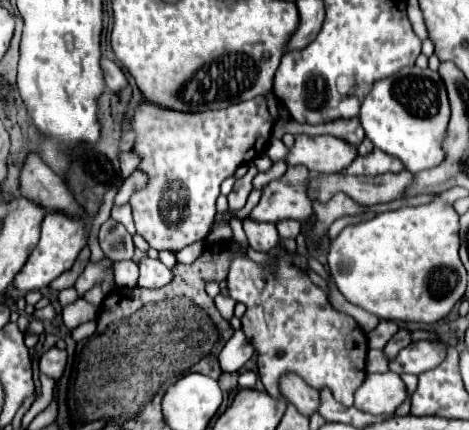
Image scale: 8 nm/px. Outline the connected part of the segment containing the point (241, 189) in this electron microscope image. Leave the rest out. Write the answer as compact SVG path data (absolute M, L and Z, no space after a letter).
M249 163L247 175L241 177L241 179L237 179L233 191L227 195L227 199L229 199L229 209L237 211L237 209L241 209L241 207L245 205L249 193L253 191L253 177L255 177L255 175L257 175L257 169L255 169L253 163Z

